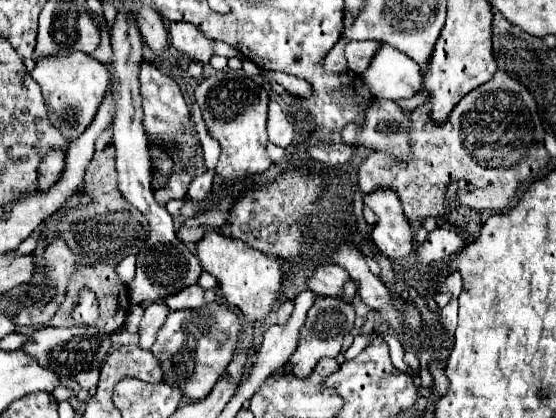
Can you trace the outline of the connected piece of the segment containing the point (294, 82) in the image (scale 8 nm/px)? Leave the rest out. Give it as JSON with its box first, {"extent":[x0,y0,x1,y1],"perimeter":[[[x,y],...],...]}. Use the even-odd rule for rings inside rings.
{"extent":[261,72,313,98],"perimeter":[[[261,72],[265,80],[273,80],[275,74],[275,82],[279,82],[281,86],[285,86],[285,90],[293,96],[299,98],[309,98],[313,94],[311,85],[302,78],[297,78],[294,75],[285,74],[285,72]]]}

